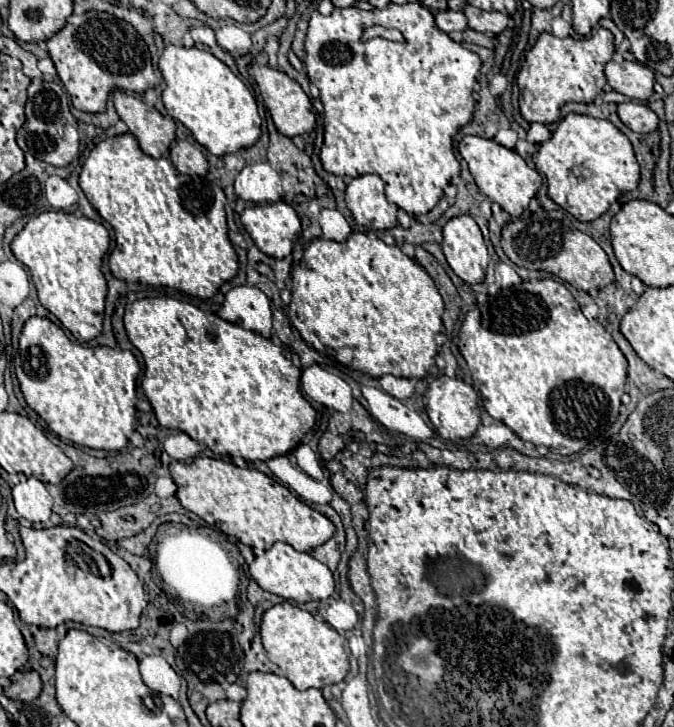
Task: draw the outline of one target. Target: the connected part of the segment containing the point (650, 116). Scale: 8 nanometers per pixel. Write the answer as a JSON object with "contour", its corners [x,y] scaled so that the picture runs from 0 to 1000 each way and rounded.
{"contour":[[[927,139],[915,144],[915,158],[918,164],[942,183],[966,183],[975,177],[975,158],[951,142],[939,142],[939,139]]]}

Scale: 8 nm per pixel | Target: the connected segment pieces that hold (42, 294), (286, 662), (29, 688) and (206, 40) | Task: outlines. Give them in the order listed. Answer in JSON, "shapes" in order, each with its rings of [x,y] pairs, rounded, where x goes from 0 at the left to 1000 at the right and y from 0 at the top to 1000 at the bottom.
{"shapes":[[[[93,290],[58,293],[55,298],[43,301],[16,331],[19,351],[46,376],[61,420],[79,431],[120,475],[150,461],[159,406],[150,362],[162,334],[162,318],[150,307]]],[[[429,827],[408,832],[393,840],[387,854],[387,879],[393,890],[393,901],[405,917],[414,923],[401,923],[409,928],[423,930],[441,948],[482,945],[497,942],[512,934],[518,926],[518,884],[515,879],[491,865],[482,854],[467,851],[458,840],[432,832]]],[[[52,923],[34,926],[34,931],[13,937],[4,942],[4,956],[22,961],[22,964],[49,964],[61,953],[61,934]]],[[[286,36],[280,40],[280,45],[285,50],[289,59],[300,59],[310,65],[322,62],[319,44],[309,36]]]]}

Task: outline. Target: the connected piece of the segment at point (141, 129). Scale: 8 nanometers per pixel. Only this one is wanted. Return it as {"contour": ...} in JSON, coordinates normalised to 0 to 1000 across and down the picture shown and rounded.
{"contour":[[[180,122],[168,125],[168,142],[171,142],[171,153],[180,161],[180,166],[185,166],[191,180],[203,188],[206,202],[209,202],[212,210],[218,210],[218,213],[224,213],[230,219],[251,213],[251,202],[260,194],[260,166],[257,164],[242,161],[230,147],[218,147],[212,136],[206,136],[200,131],[191,131],[191,128],[180,125]]]}

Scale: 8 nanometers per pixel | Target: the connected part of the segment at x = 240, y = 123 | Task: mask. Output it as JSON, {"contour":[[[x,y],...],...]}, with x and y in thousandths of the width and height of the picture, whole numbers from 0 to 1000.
{"contour":[[[248,62],[236,78],[236,98],[245,106],[242,144],[248,155],[269,166],[310,210],[331,216],[378,199],[387,188],[387,161],[378,133],[364,114],[322,78],[292,65],[274,67]]]}

